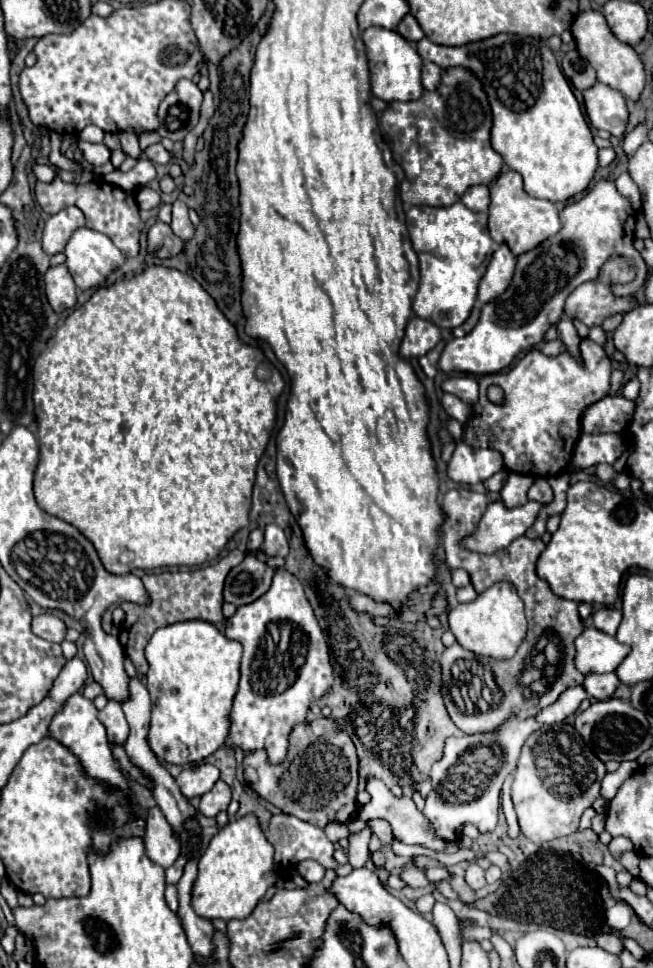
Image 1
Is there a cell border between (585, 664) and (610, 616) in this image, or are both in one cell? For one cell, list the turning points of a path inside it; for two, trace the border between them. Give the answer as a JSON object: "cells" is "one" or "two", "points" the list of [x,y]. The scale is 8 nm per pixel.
{"cells":"two","points":[[591,624],[594,627],[600,629],[601,632],[615,636]]}

